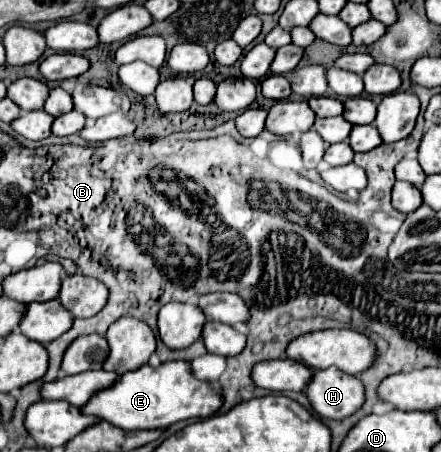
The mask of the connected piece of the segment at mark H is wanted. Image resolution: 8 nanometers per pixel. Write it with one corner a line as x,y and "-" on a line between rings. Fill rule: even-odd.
337,368
317,370
305,386
305,394
309,398
311,408
321,418
347,418
357,408
361,408
363,384
357,376
349,376

